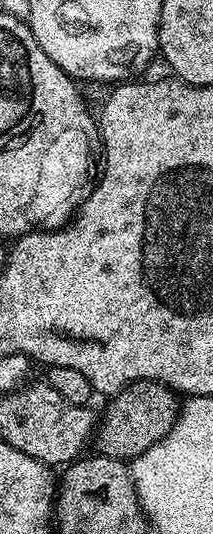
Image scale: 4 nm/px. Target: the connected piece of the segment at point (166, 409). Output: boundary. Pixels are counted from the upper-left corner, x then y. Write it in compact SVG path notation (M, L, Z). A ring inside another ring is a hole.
M137 379L106 403L109 404L105 407L105 416L100 416L99 426L95 431L96 450L107 457L132 461L147 453L151 445L163 441L167 433L171 433L177 420L179 395L164 383Z

